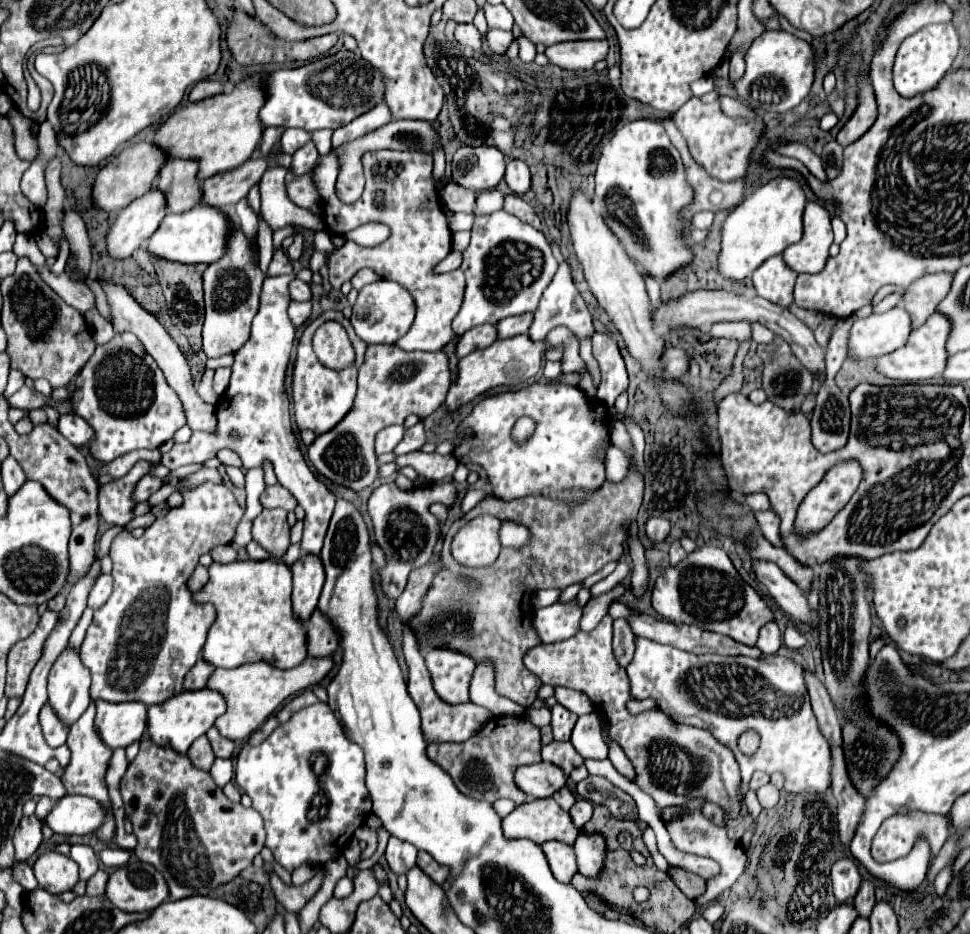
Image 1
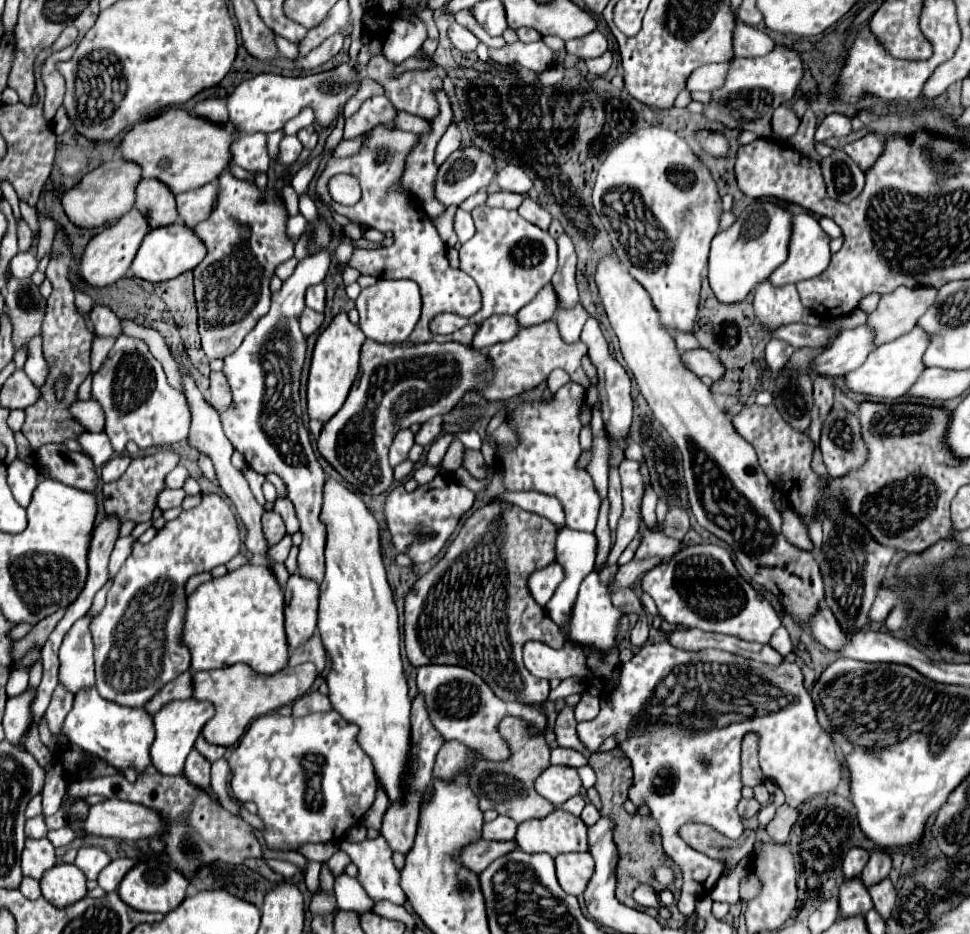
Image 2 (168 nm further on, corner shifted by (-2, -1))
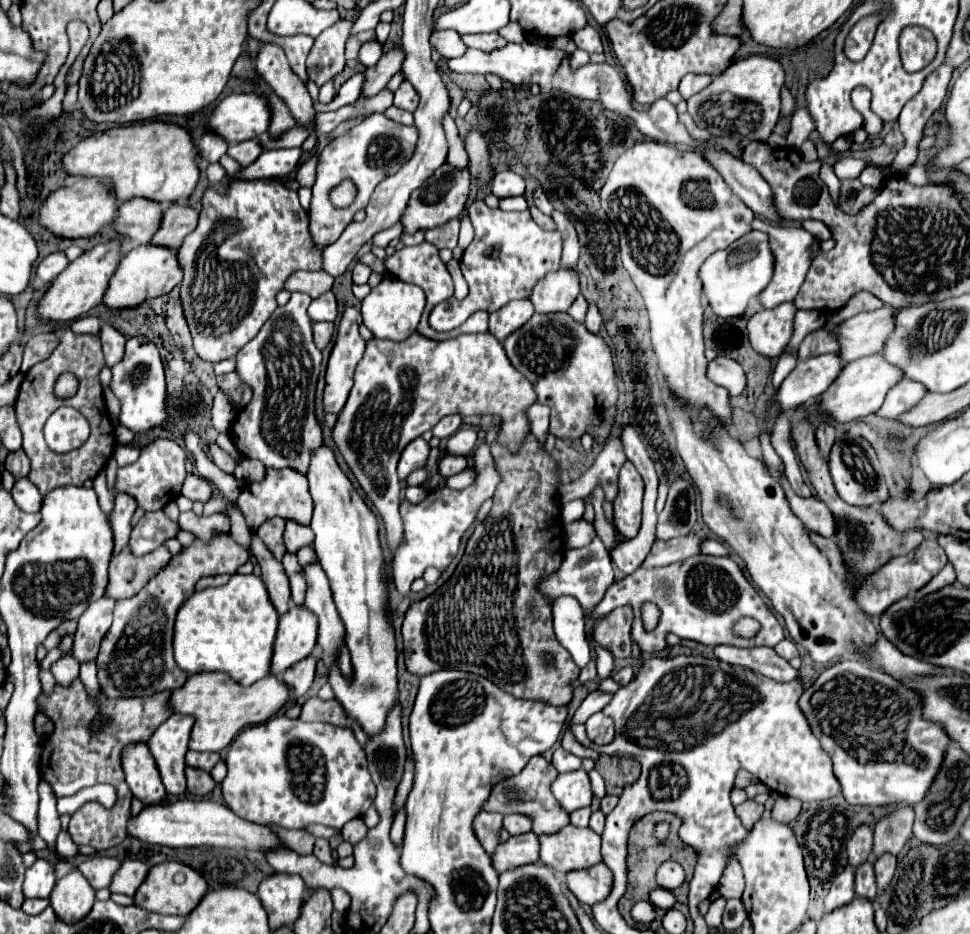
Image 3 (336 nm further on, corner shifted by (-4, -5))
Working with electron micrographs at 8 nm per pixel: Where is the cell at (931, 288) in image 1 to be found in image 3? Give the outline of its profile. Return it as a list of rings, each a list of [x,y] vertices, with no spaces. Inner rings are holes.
[[[884,305],[882,309],[860,313],[852,319],[842,321],[840,325],[834,325],[830,331],[840,345],[838,355],[842,361],[850,363],[882,351],[888,335],[894,329],[896,313],[898,309]]]

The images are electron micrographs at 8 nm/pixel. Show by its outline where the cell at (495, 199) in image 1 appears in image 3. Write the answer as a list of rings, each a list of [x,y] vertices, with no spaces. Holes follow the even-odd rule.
[[[520,195],[520,197],[508,197],[508,199],[502,199],[500,201],[500,209],[502,211],[524,211],[528,205],[526,205],[526,199]]]

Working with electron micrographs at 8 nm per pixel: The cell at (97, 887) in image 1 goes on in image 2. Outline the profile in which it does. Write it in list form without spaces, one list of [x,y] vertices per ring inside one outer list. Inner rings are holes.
[[[116,859],[112,861],[106,869],[102,869],[102,873],[98,875],[98,885],[110,893],[110,891],[116,891],[118,889],[118,883],[122,881],[122,877],[136,865],[136,861],[132,859]]]

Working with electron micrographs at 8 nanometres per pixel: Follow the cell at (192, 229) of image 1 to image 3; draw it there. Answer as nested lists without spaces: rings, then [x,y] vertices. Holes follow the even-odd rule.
[[[140,245],[132,251],[128,251],[112,275],[112,281],[104,293],[102,303],[108,309],[134,309],[142,305],[146,299],[166,295],[170,293],[178,283],[182,281],[182,267],[176,259],[176,255],[170,249],[164,247],[154,247],[154,245]]]

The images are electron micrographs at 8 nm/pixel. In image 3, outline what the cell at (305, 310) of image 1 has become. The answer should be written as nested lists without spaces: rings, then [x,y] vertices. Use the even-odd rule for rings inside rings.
[[[314,323],[314,343],[316,343],[316,347],[320,351],[330,343],[332,333],[334,333],[334,325],[332,323]]]

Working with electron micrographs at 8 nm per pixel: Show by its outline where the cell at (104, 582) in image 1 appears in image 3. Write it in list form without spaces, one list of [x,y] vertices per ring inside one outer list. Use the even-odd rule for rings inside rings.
[[[164,509],[156,513],[144,513],[144,517],[132,527],[130,535],[130,549],[134,555],[142,557],[150,553],[152,549],[160,547],[164,541],[176,537],[182,531],[182,527],[172,521]]]

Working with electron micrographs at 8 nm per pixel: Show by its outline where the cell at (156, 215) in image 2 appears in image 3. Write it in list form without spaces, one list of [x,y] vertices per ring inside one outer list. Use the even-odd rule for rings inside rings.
[[[136,197],[132,201],[124,201],[118,207],[112,229],[122,237],[130,237],[138,243],[148,243],[160,227],[160,217],[162,213],[156,201]]]

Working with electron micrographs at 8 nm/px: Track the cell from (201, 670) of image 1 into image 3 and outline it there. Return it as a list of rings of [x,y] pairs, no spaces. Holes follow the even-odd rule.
[[[80,677],[68,685],[68,689],[60,689],[56,685],[52,693],[40,693],[40,713],[44,713],[54,723],[54,731],[48,737],[48,745],[42,749],[40,757],[40,777],[50,783],[56,797],[66,797],[78,793],[82,787],[90,787],[96,783],[110,783],[116,787],[118,799],[112,807],[112,833],[96,833],[96,835],[70,835],[76,845],[94,845],[98,851],[116,847],[126,839],[126,825],[130,817],[132,793],[124,781],[122,771],[122,749],[132,743],[146,743],[150,735],[162,725],[170,715],[168,707],[170,693],[154,693],[152,697],[120,697],[110,699],[100,691],[96,699],[90,699]],[[102,715],[102,727],[98,731],[90,731],[90,723]]]

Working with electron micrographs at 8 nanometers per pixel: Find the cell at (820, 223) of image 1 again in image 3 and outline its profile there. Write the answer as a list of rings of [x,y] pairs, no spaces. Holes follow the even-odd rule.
[[[756,219],[752,222],[752,228],[764,233],[768,233],[768,239],[772,243],[772,255],[776,257],[776,273],[772,275],[770,285],[758,295],[758,301],[764,309],[774,309],[780,303],[786,301],[794,301],[800,285],[804,283],[804,277],[808,273],[808,267],[814,259],[814,255],[820,251],[820,241],[816,237],[812,237],[806,229],[802,227],[776,227],[776,225],[768,225],[768,221],[764,219]]]

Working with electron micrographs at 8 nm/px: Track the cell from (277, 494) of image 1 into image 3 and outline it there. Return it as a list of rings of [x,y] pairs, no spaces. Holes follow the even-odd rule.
[[[288,521],[286,529],[284,529],[284,543],[286,543],[288,553],[298,553],[298,549],[314,543],[312,529],[306,525],[298,525],[294,521]]]

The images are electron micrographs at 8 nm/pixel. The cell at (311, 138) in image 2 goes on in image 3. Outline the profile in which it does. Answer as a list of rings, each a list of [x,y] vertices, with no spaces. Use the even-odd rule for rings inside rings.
[[[262,45],[256,57],[256,69],[274,89],[274,93],[284,99],[290,113],[296,117],[296,123],[310,127],[314,119],[312,99],[306,91],[306,85],[292,73],[284,51],[278,45]]]

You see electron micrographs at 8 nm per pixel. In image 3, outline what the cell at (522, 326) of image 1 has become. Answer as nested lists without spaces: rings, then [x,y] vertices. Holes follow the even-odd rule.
[[[560,267],[556,273],[548,273],[536,283],[532,289],[530,301],[538,313],[554,313],[554,311],[568,311],[574,299],[580,293],[580,281],[574,269]]]

